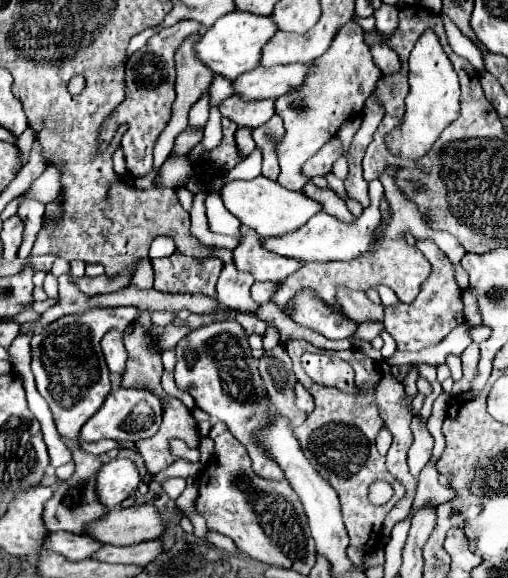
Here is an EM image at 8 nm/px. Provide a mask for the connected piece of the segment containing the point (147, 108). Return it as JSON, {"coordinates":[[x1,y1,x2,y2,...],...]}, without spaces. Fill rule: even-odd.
{"coordinates":[[182,20,172,28,162,30,160,34,152,36,144,48,134,52,126,62,126,100,118,106,118,116,114,116,112,124,108,124,108,134,114,134,116,122,124,122,128,126,126,134,122,136,122,150,126,158,126,166,132,176,144,176,152,170,152,148,158,140,162,128,166,128,172,106,174,106,174,52,182,44,182,40,194,32,200,32,202,26,194,20]]}

